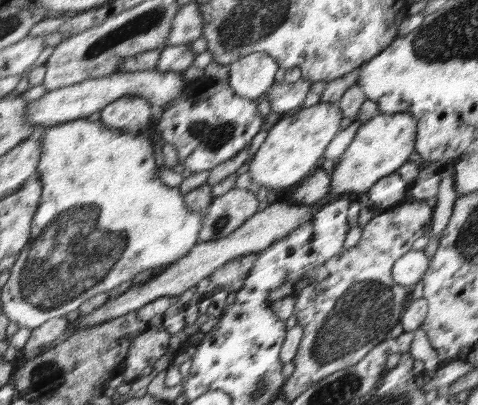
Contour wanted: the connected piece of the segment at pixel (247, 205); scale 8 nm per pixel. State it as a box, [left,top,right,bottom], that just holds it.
[200,188,258,243]

